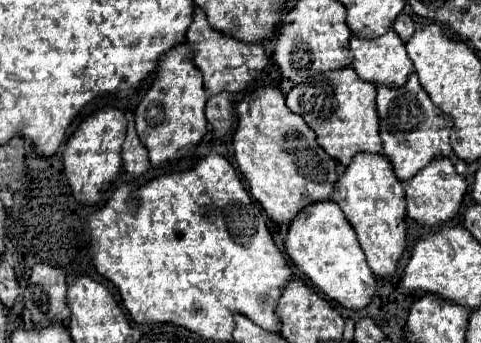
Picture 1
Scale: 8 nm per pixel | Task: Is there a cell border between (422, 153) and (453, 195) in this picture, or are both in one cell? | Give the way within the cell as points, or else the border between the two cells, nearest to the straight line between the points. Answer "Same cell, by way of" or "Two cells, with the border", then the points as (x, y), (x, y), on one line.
Two cells, with the border (403, 182), (413, 179), (421, 169), (427, 167), (434, 160), (453, 158)

